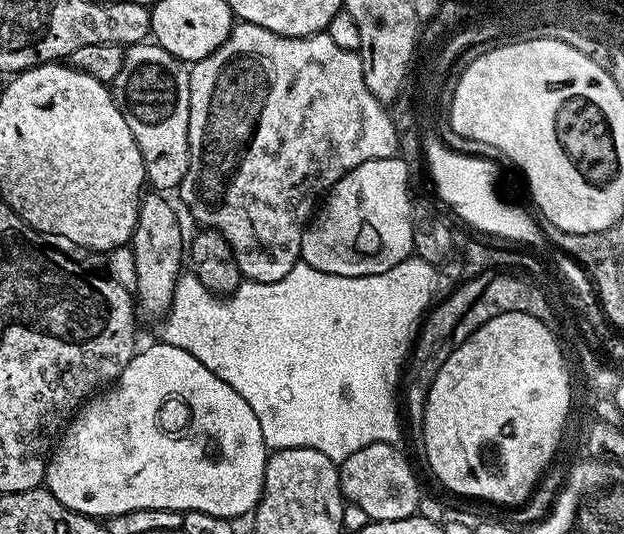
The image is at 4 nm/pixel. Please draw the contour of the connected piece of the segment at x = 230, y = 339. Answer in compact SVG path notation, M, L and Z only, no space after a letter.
M424 259L421 264L412 262L402 264L400 270L385 272L383 276L368 274L367 276L337 276L336 274L324 274L307 264L298 263L284 274L276 282L256 282L255 280L243 279L234 292L229 295L214 295L200 282L200 278L193 274L179 275L178 283L174 286L174 297L170 303L168 311L165 313L162 324L161 339L172 346L180 346L192 354L192 358L197 358L199 362L204 362L208 370L212 370L248 406L252 406L252 411L256 413L256 418L260 422L260 430L264 434L264 442L267 449L277 450L279 448L311 448L320 450L320 454L328 454L336 462L347 460L356 450L364 450L364 446L373 444L393 444L401 445L404 438L404 424L398 421L398 408L400 412L400 377L404 372L404 365L415 344L415 337L419 333L419 327L426 316L432 301L430 297L437 293L434 286L434 272L428 270L430 261Z

